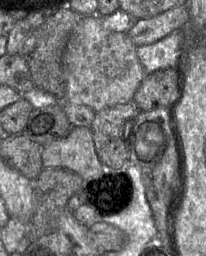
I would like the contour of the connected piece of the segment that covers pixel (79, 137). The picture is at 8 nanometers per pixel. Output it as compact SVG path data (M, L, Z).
M74 126L66 137L43 147L42 165L44 168L67 169L79 175L87 186L93 182L101 181L100 193L102 193L102 186L110 178L110 174L104 174L105 165L96 152L92 131L90 127L85 126Z

